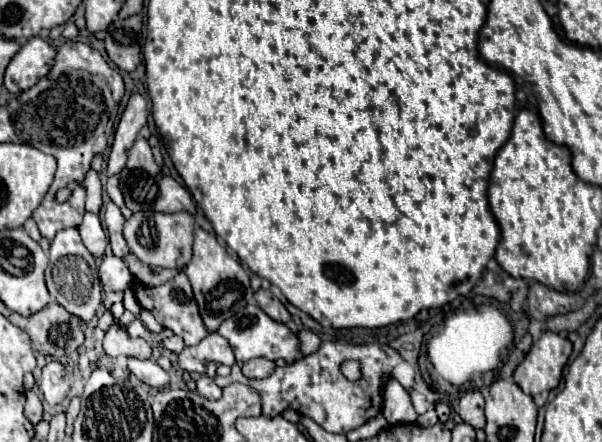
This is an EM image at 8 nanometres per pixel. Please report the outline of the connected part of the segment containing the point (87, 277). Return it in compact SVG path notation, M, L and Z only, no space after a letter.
M64 228L50 242L50 266L46 272L46 286L50 296L70 314L90 322L98 306L102 306L102 288L96 270L96 258L86 250L76 228Z

